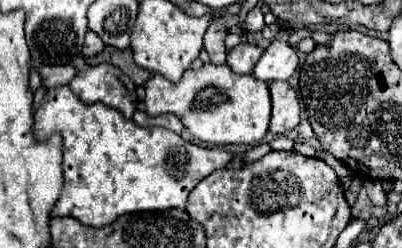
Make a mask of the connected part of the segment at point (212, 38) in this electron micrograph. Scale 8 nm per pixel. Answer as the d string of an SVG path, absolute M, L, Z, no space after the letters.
M216 18L210 22L204 36L204 50L208 52L212 64L226 64L226 46L224 46L226 34L228 32L226 32L224 18Z

